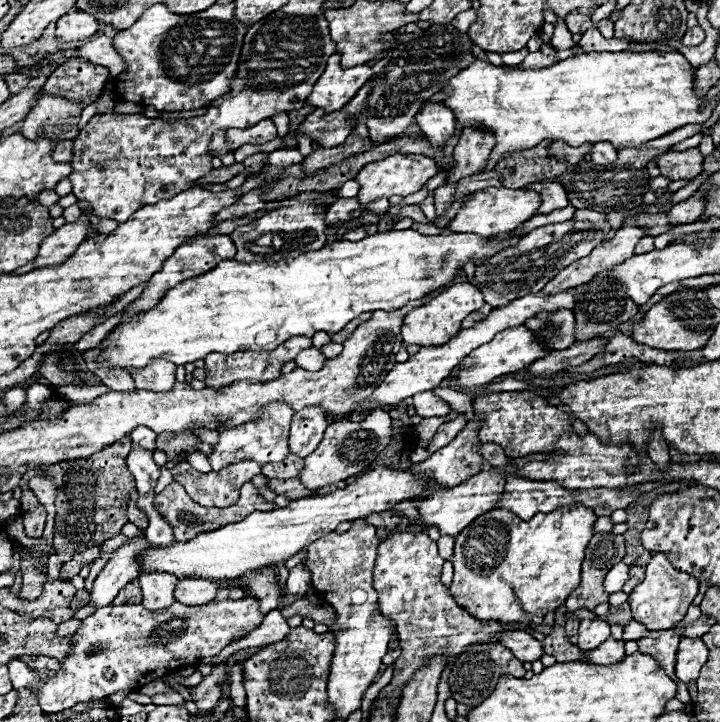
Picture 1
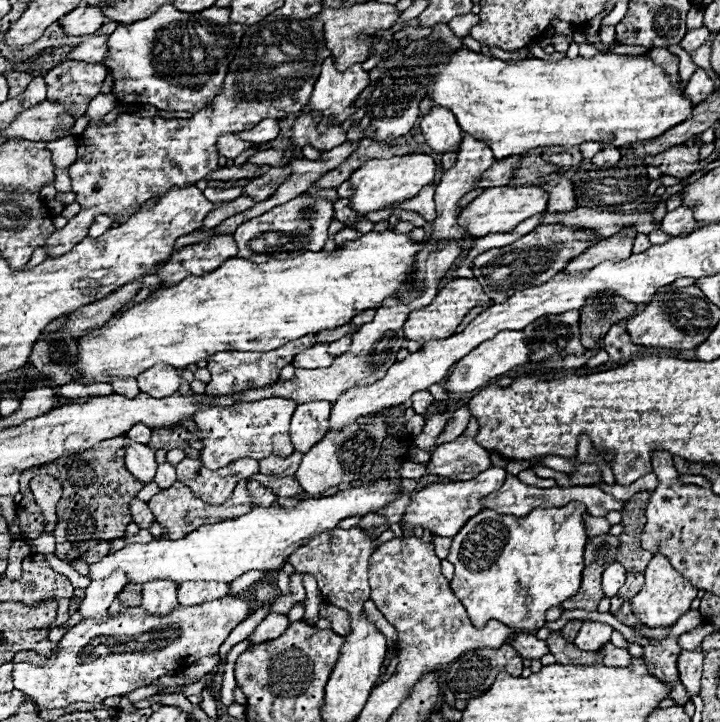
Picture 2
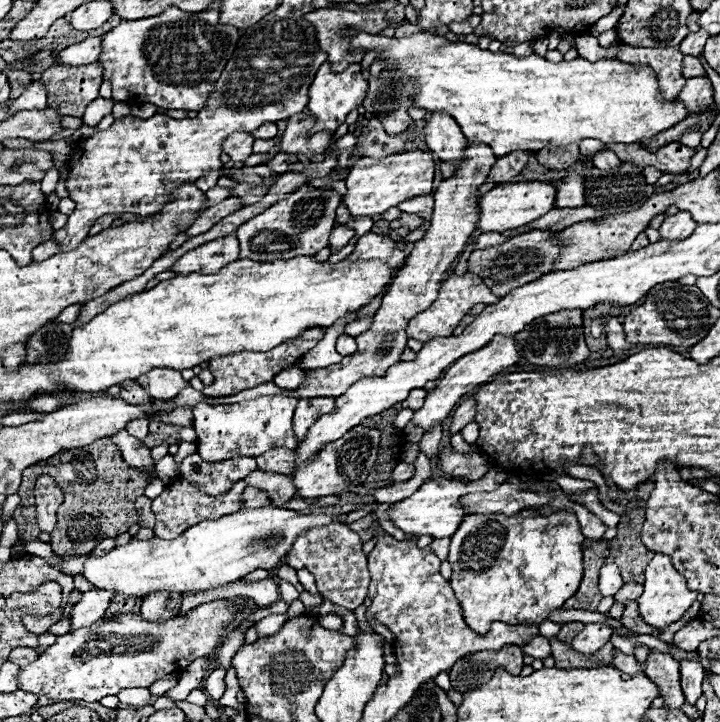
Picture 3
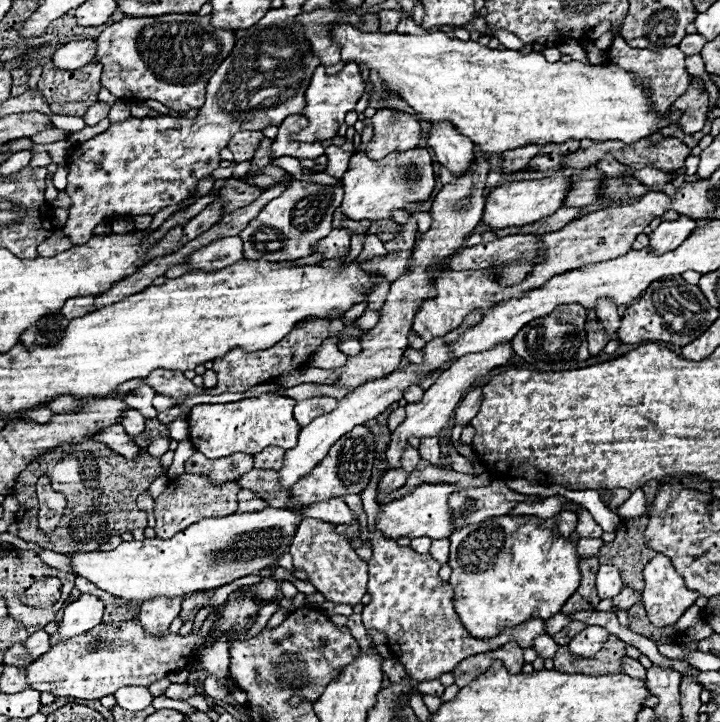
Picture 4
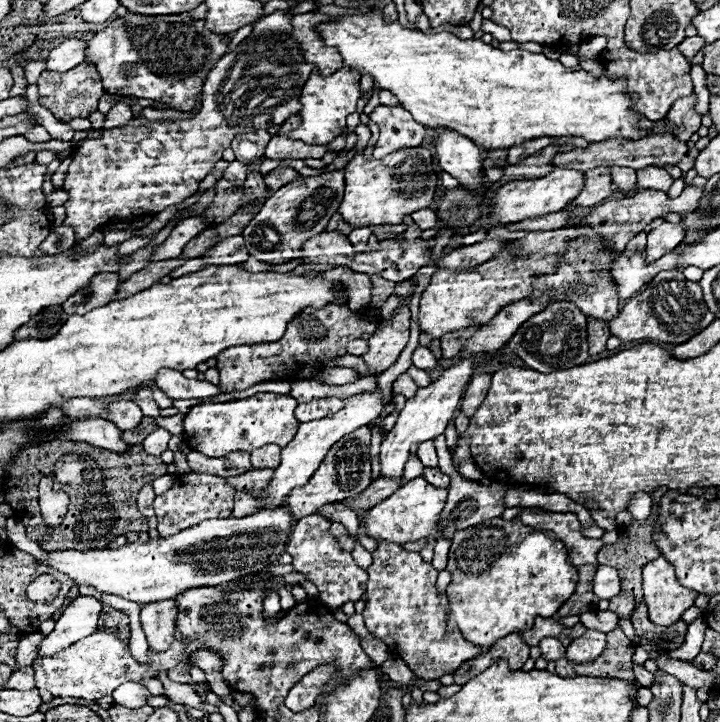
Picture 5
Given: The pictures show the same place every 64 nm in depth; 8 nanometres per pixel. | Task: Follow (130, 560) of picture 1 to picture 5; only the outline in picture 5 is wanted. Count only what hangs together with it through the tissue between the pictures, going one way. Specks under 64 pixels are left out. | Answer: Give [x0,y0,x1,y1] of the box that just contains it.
[40,596,102,656]

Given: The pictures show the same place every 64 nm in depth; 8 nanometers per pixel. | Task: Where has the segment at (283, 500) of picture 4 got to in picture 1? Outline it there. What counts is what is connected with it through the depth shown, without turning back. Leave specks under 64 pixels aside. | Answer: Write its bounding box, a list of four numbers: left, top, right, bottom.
[268,478,316,500]

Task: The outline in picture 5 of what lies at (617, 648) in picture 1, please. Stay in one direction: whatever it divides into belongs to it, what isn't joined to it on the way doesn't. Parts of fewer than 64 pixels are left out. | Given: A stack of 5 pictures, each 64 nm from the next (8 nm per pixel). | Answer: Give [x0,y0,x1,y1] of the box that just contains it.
[632,664,654,686]

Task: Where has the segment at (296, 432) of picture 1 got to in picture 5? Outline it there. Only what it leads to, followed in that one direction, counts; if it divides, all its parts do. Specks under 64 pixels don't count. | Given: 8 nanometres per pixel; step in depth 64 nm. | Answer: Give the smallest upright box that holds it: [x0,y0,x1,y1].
[294,398,342,422]

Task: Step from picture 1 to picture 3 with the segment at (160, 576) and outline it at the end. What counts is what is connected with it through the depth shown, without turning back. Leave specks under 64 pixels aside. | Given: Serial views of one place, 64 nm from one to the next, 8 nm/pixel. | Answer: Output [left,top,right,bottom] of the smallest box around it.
[140,592,182,622]

